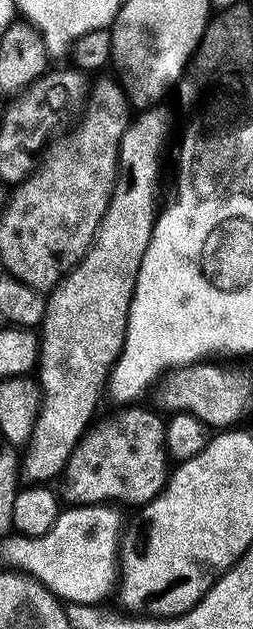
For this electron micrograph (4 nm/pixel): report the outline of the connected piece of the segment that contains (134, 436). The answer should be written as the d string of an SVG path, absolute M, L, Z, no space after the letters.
M121 406L114 416L98 419L73 447L59 477L59 496L66 505L112 505L117 502L113 500L122 500L144 506L164 488L171 471L165 446L166 421L160 420L152 407L137 407L141 406Z

